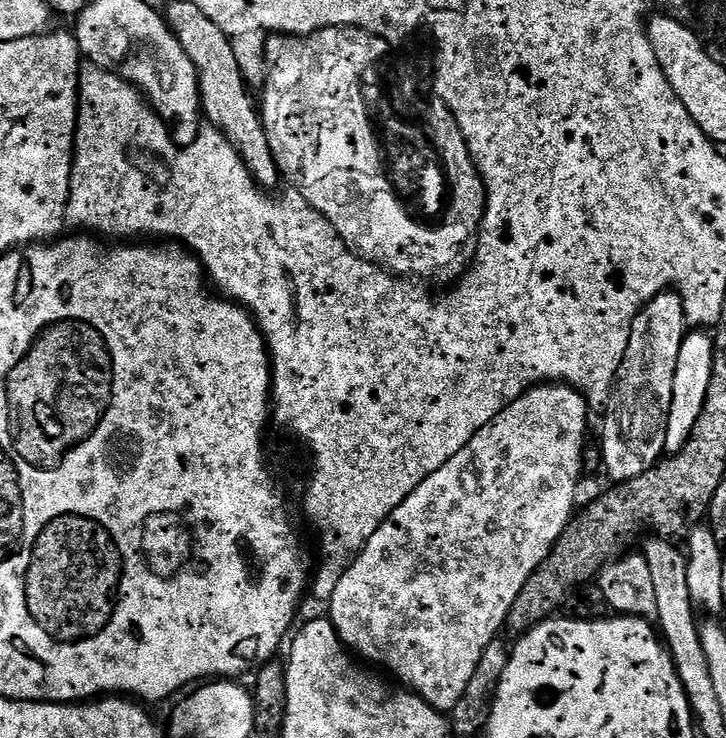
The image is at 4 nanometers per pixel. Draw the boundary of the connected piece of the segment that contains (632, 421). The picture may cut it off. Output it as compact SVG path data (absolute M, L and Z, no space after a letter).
M674 290L660 292L644 305L632 323L630 342L613 385L612 405L605 413L602 430L602 456L606 472L613 483L627 483L651 472L667 453L666 434L669 430L670 408L673 406L674 375L677 373L678 355L686 335L687 320L684 300Z

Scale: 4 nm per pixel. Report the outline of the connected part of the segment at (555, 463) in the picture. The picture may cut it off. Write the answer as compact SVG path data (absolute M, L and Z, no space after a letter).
M559 382L535 385L510 402L510 406L503 408L490 423L482 426L482 430L478 430L478 434L474 434L474 438L470 438L470 442L466 442L466 446L462 446L462 450L458 450L458 454L454 454L454 458L442 466L442 470L430 474L430 478L426 478L422 486L409 494L402 506L395 508L384 519L378 530L374 530L370 542L366 542L363 550L356 553L352 565L346 574L342 574L342 582L338 582L334 589L330 601L330 619L344 647L357 657L365 656L369 665L381 664L385 673L393 672L403 687L417 692L438 711L451 713L466 694L470 678L474 678L486 646L490 646L490 642L501 635L500 627L503 629L507 625L510 610L514 602L518 602L518 594L522 594L526 582L530 582L538 566L542 566L542 562L552 553L552 547L568 528L568 521L574 515L572 507L576 504L576 487L580 484L580 467L584 464L584 435L588 432L588 416L588 400L580 389Z

